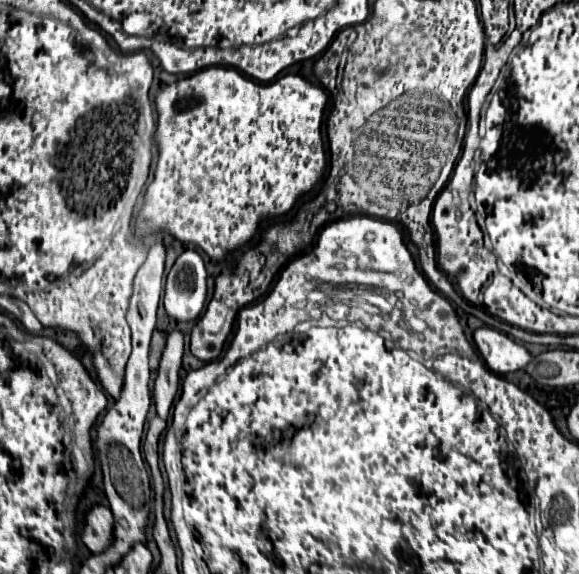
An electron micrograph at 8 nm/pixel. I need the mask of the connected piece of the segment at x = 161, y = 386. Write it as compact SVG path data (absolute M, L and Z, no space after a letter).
M178 330L170 332L166 350L160 360L158 376L154 382L154 402L158 416L162 420L168 418L170 406L174 402L174 396L178 392L178 382L180 382L180 366L182 366L182 354L184 354L184 340Z

